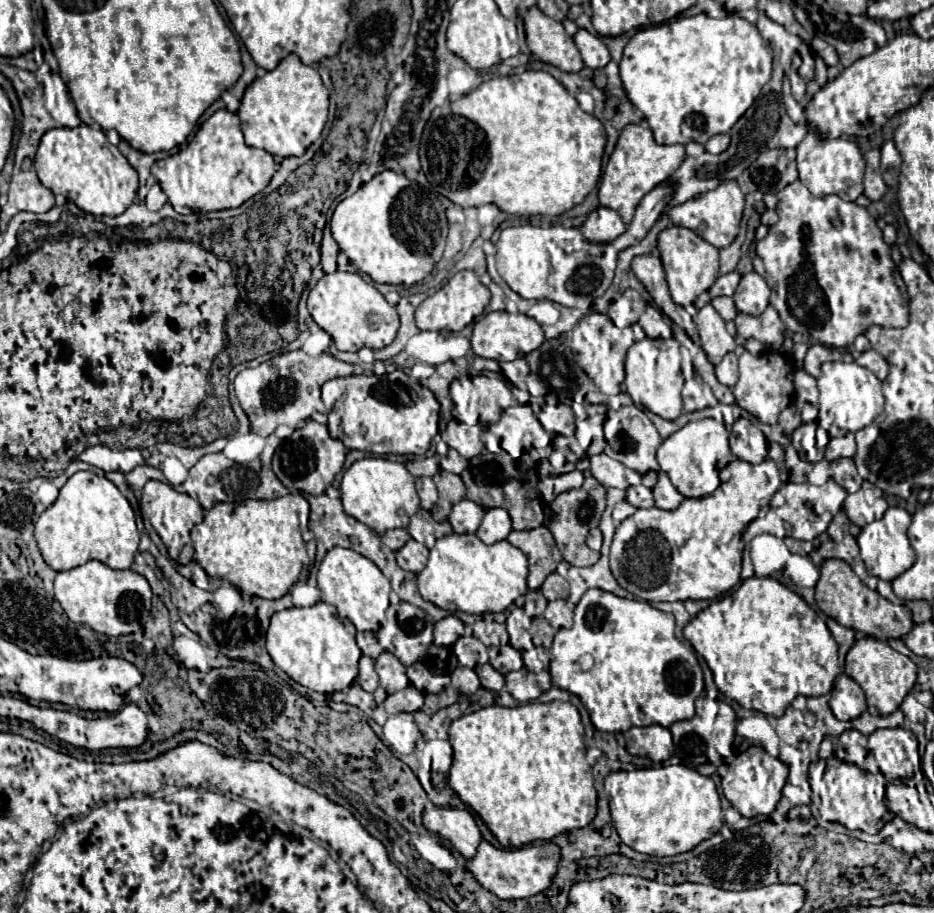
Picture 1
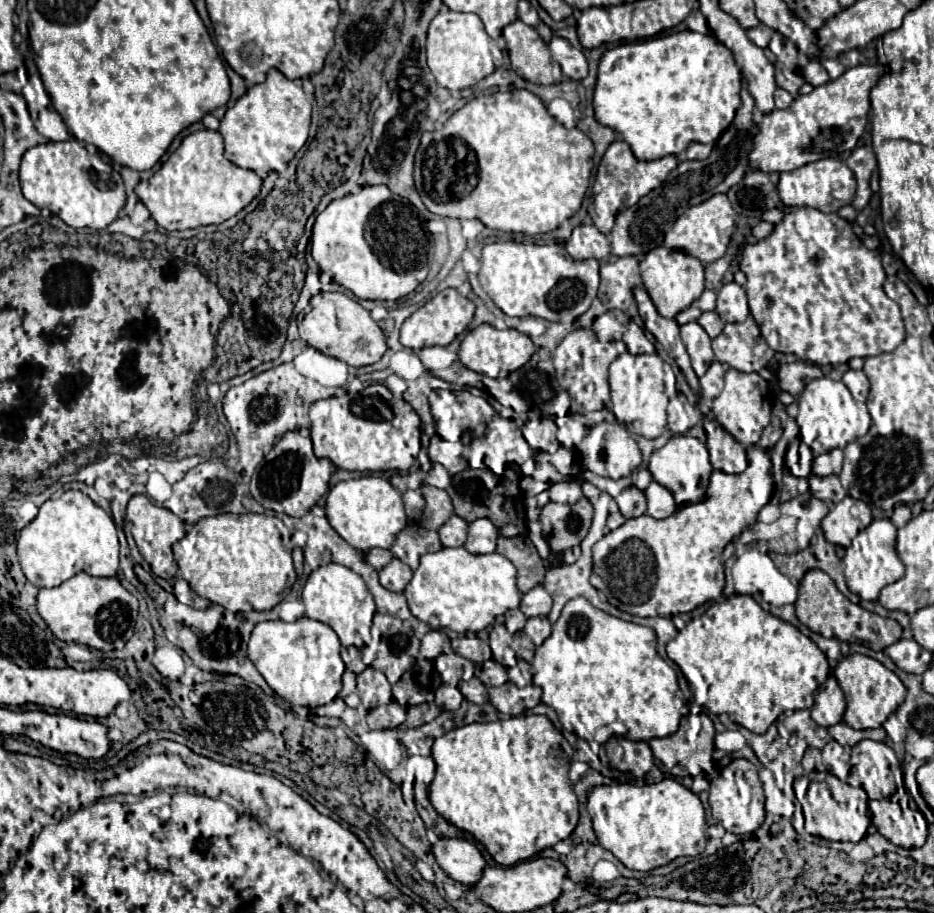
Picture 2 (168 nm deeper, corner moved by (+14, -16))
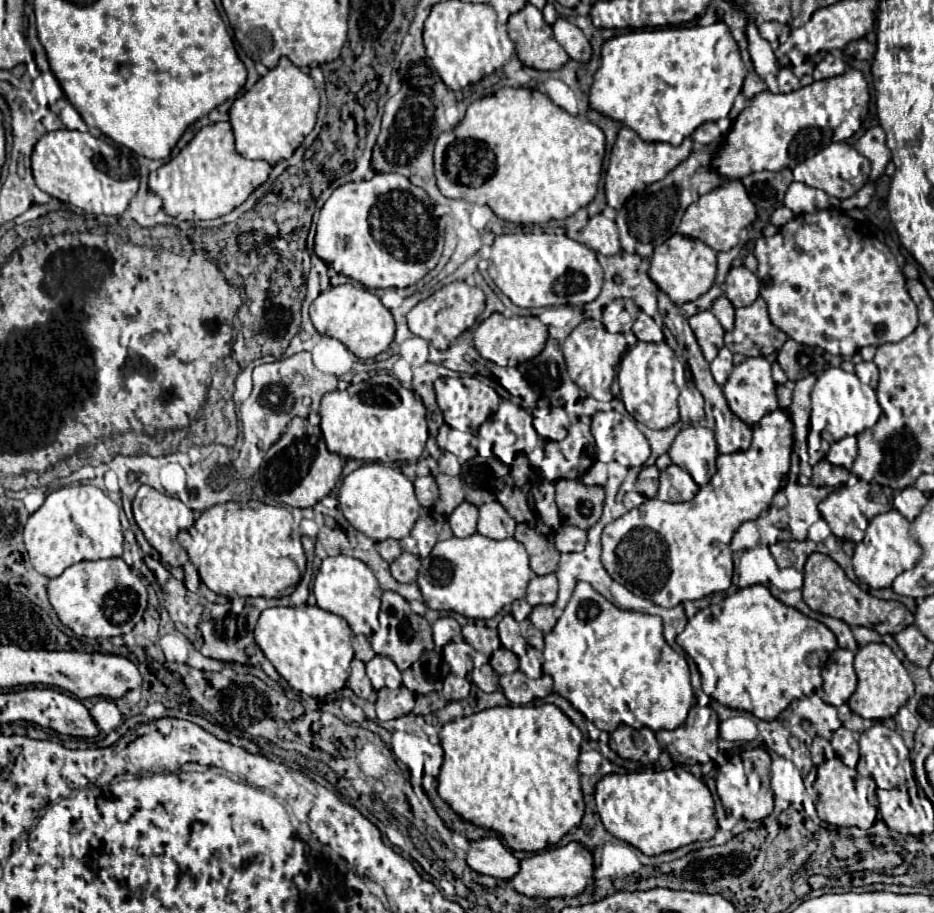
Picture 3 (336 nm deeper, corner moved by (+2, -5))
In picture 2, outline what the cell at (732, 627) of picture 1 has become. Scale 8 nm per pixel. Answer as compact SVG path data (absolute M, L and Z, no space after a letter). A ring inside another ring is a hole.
M733 594L723 602L713 604L703 616L691 620L669 644L667 656L685 674L693 698L699 706L713 714L729 714L729 718L753 734L765 734L767 728L785 710L811 708L813 692L829 678L825 654L805 634L789 622L765 612L751 596Z

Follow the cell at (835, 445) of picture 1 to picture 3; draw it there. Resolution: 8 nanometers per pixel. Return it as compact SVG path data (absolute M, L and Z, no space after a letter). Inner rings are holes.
M845 437L841 441L835 441L827 453L827 461L845 469L851 469L853 461L857 457L857 439L855 437Z

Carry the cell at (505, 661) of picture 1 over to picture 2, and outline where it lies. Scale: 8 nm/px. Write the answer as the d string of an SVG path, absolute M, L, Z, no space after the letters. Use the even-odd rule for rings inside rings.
M487 660L477 668L477 678L489 688L489 686L501 686L507 682L507 668L497 664L495 660Z

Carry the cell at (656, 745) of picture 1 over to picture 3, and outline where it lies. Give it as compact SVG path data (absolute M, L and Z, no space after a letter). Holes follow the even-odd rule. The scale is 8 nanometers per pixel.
M619 725L613 733L611 739L617 745L617 755L623 759L639 761L639 763L655 763L659 759L661 747L657 747L655 733L647 727L633 729L627 725Z

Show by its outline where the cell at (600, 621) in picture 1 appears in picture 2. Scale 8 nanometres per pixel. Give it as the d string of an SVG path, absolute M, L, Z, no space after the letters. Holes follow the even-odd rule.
M573 598L565 604L561 618L553 624L553 634L541 644L531 662L533 684L541 686L543 702L551 706L563 728L587 742L603 744L611 736L649 742L653 738L671 736L679 728L685 700L677 684L675 670L657 654L655 630L615 618L595 608L585 598Z

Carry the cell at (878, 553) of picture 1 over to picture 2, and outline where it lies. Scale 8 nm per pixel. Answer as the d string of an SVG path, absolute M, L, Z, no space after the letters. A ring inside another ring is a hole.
M873 520L869 524L869 528L863 528L853 544L847 548L845 552L845 580L851 592L859 594L863 600L877 600L879 592L897 582L903 574L905 574L905 566L903 562L897 558L895 552L895 536L897 536L897 528L891 520Z

